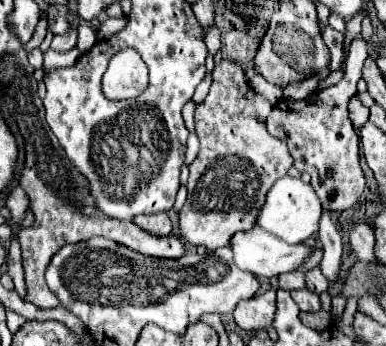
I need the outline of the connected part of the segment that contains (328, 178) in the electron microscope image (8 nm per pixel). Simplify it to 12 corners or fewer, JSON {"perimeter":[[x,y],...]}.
{"perimeter":[[353,39],[345,75],[311,101],[277,103],[267,131],[285,141],[327,211],[363,189],[347,103],[367,43]]}

